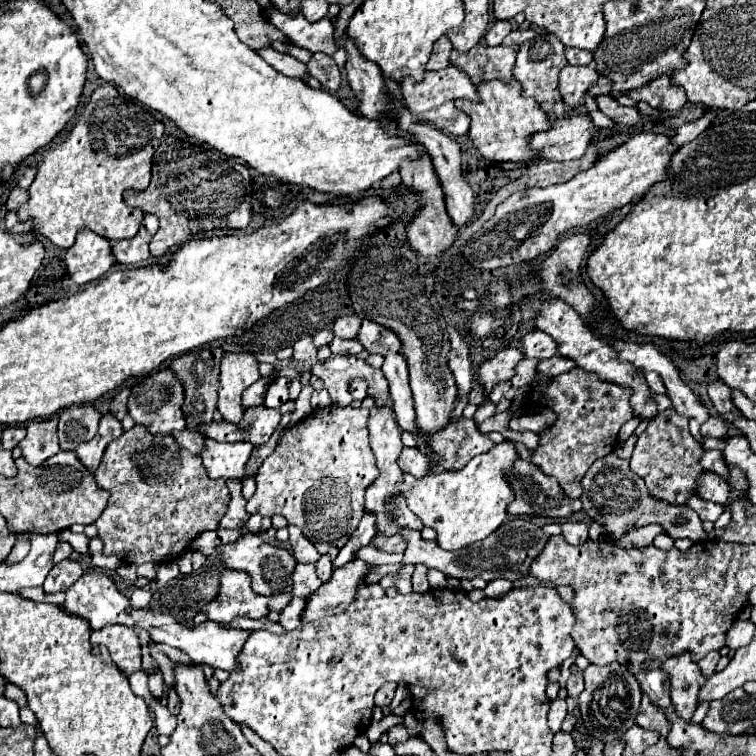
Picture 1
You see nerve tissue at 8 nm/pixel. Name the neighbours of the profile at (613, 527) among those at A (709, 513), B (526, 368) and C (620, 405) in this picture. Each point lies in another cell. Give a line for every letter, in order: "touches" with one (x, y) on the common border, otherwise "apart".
A: touches (694, 511)
B: apart
C: touches (589, 468)

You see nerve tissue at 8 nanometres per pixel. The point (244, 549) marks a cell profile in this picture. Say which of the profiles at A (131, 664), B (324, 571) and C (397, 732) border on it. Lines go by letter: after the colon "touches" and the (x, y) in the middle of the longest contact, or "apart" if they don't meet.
A: apart
B: apart
C: apart

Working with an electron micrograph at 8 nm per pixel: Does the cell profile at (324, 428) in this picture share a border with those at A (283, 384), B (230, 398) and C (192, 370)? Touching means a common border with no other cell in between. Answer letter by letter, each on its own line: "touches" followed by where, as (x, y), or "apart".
A: apart
B: apart
C: apart

